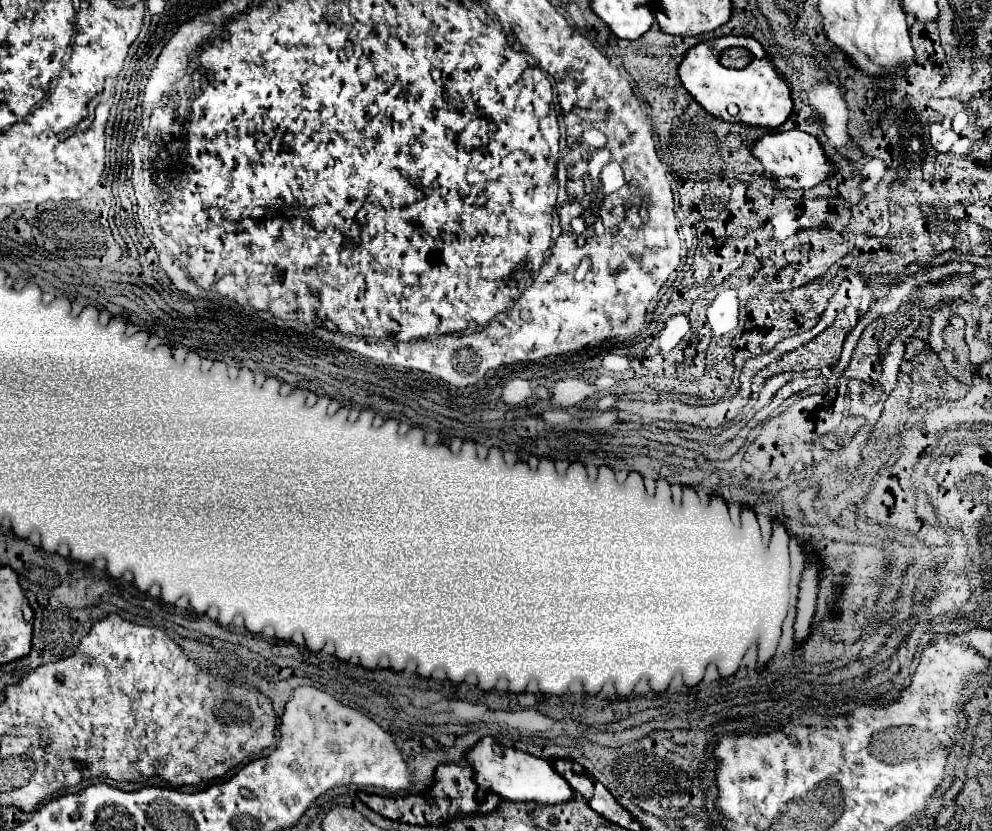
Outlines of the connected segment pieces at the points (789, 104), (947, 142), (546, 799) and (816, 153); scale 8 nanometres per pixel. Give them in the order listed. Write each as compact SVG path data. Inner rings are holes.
M724 36L716 40L702 42L686 54L680 64L680 80L684 88L692 94L692 98L712 116L724 118L728 122L740 122L746 126L762 126L762 128L778 128L782 126L794 108L790 82L784 78L780 70L776 70L770 56L760 58L760 42L750 36ZM732 46L744 46L752 52L754 60L744 70L724 68L720 64L720 54Z
M934 122L930 126L930 142L938 152L948 152L958 138L960 134L956 134L950 126L944 126L942 122Z
M482 738L472 750L470 750L470 764L474 768L474 778L478 784L498 792L504 800L512 802L538 802L544 806L562 804L574 798L570 784L556 772L556 768L544 760L536 758L528 752L504 748L494 738Z
M802 130L766 134L754 144L752 154L762 162L764 172L770 174L780 188L814 188L836 172L836 164L826 156L820 142Z

